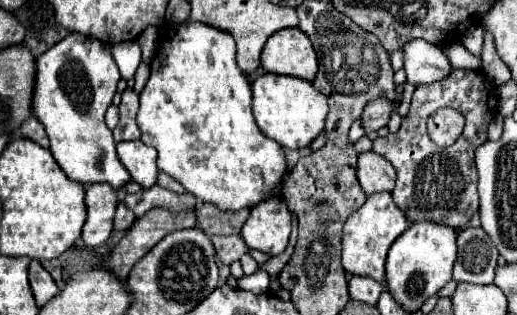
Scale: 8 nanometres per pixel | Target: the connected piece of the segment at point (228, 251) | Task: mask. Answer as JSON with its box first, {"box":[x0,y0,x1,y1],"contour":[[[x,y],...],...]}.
{"box":[210,235,248,265],"contour":[[[228,235],[228,237],[210,237],[212,245],[216,249],[216,255],[220,257],[220,261],[224,265],[230,265],[234,261],[238,261],[246,251],[248,245],[244,243],[244,239],[240,235]]]}

